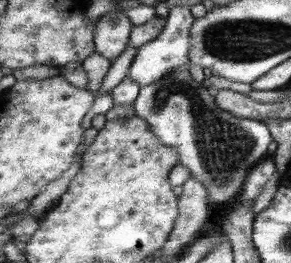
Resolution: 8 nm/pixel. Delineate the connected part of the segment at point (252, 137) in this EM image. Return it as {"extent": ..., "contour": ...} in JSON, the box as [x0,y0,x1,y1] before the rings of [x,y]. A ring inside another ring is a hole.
{"extent":[134,62,273,211],"contour":[[[191,62],[184,64],[172,73],[164,75],[164,78],[152,81],[150,85],[142,87],[134,109],[138,116],[150,124],[155,136],[158,136],[162,143],[176,149],[180,163],[190,170],[191,176],[198,177],[198,180],[202,181],[204,187],[208,189],[211,206],[223,206],[226,211],[230,204],[238,198],[238,195],[243,193],[250,172],[266,157],[273,137],[265,122],[239,118],[240,116],[234,116],[234,114],[226,112],[224,108],[220,108],[214,93],[205,88],[202,81],[196,82],[192,78],[191,66]]]}

